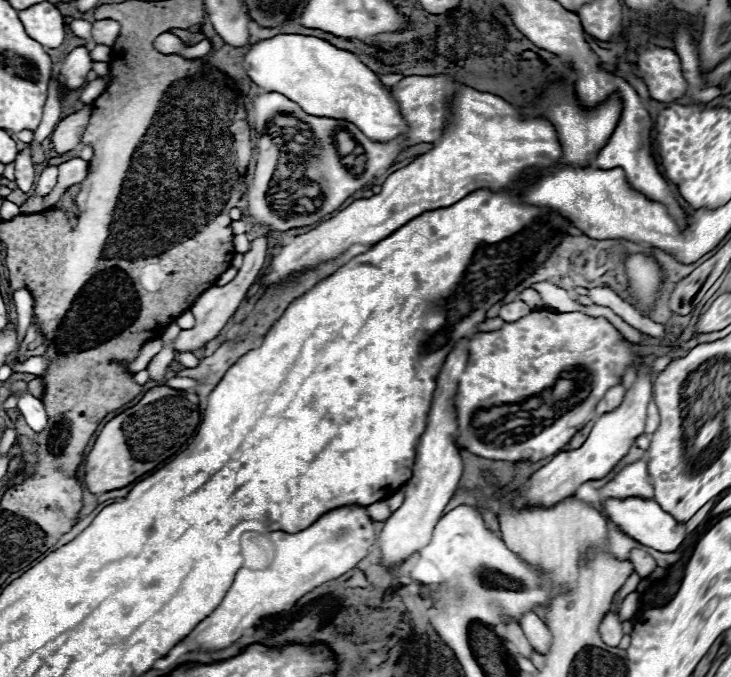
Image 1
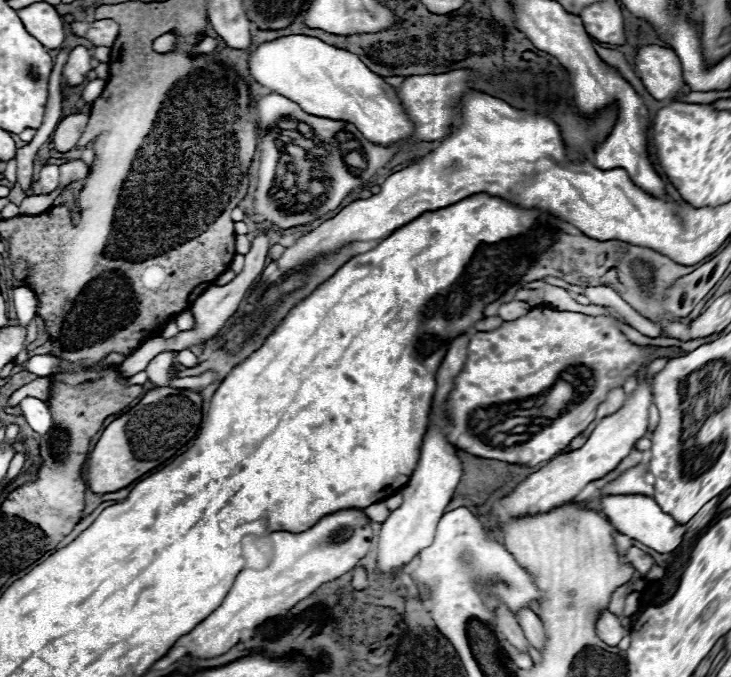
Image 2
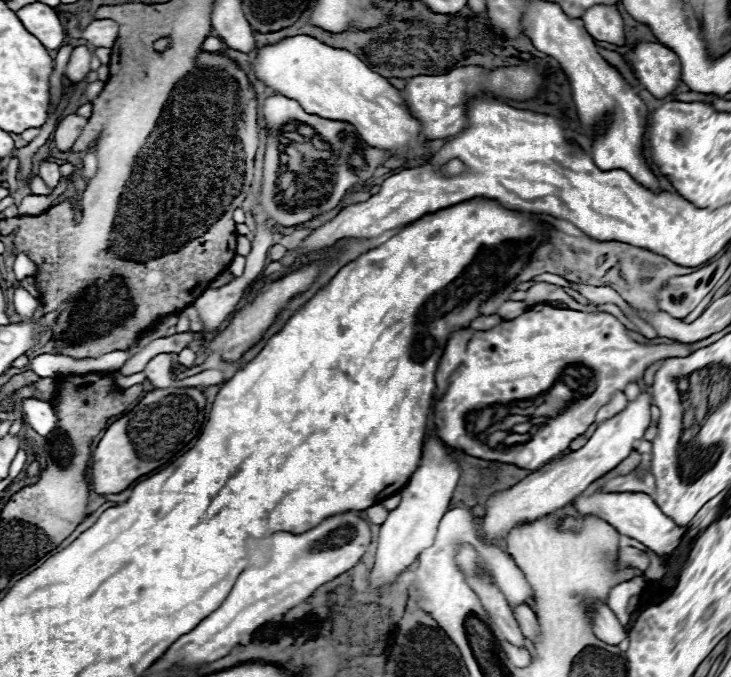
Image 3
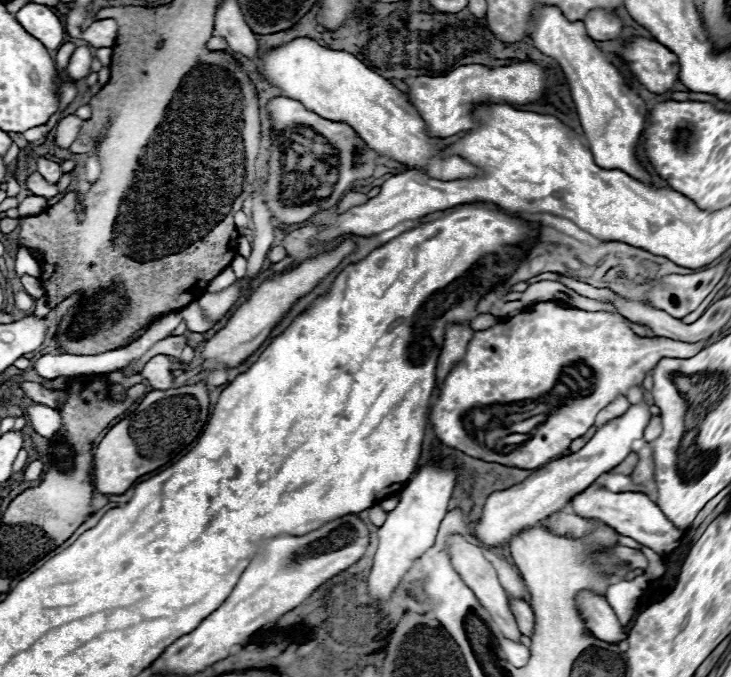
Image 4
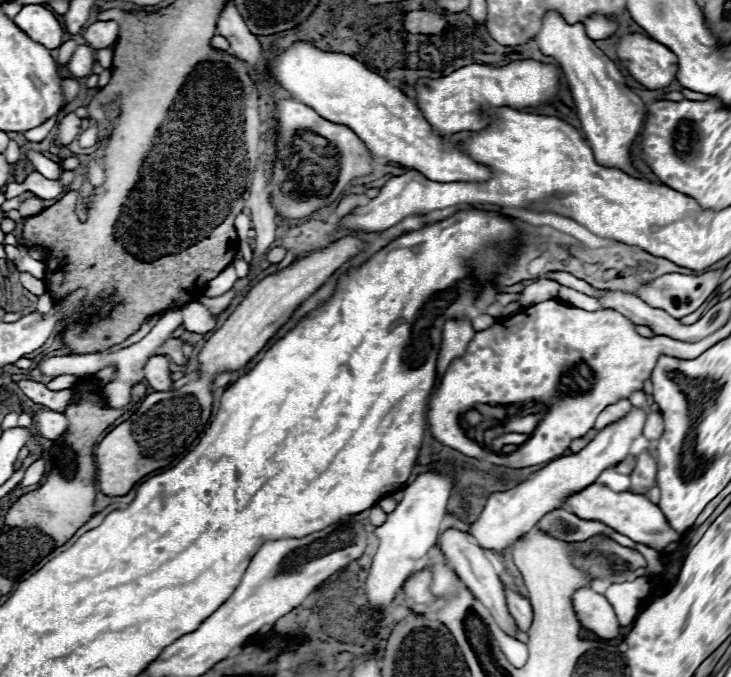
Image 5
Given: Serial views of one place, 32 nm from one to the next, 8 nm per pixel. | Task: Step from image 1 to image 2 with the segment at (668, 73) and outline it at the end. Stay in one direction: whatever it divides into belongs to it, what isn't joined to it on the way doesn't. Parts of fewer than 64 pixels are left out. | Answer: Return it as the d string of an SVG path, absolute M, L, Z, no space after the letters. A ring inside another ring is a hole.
M642 46L634 64L636 74L656 100L674 100L680 96L682 86L686 86L680 60L670 48Z

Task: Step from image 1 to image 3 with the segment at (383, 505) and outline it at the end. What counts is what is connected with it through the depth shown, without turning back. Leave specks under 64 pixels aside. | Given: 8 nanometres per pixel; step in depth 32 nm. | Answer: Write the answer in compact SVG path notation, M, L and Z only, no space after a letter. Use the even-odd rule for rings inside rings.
M374 504L374 506L370 506L370 508L366 510L366 514L368 514L368 520L370 520L370 522L382 524L384 518L388 516L388 510L386 510L382 504Z

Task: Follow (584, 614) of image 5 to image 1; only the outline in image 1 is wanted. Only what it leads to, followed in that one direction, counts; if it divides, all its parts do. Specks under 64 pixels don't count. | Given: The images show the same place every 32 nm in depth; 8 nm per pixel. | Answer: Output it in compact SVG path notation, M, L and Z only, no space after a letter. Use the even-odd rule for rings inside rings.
M610 612L604 616L604 620L600 624L600 636L608 646L618 646L620 644L624 632L622 632L622 624L620 624L618 616L614 616Z

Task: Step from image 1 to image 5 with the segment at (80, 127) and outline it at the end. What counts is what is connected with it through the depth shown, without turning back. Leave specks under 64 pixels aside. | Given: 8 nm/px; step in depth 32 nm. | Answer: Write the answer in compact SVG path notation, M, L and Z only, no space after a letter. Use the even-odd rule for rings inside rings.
M76 114L64 116L58 124L58 140L56 142L60 146L68 146L80 134L80 124L82 124L82 118L78 118Z

